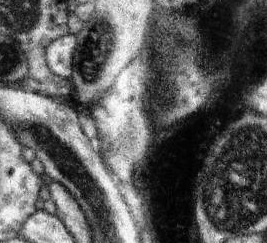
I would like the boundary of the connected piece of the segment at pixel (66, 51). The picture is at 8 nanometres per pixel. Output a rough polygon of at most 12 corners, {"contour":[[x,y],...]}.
{"contour":[[69,33],[47,45],[48,67],[72,80],[76,35]]}

